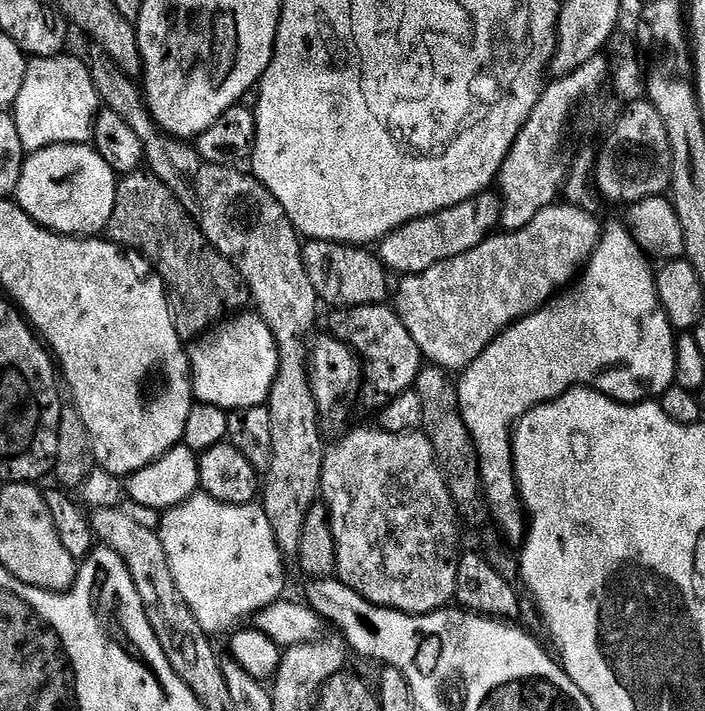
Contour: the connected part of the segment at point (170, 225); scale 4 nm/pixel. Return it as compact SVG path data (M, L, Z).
M147 170L132 172L117 183L114 214L110 214L106 236L112 243L143 257L164 280L164 287L175 297L176 329L181 340L185 342L195 341L213 326L243 313L247 309L244 307L249 307L248 287L238 274L236 267L225 256L218 254L218 250L214 246L210 246L210 242L202 234L202 230L196 225L194 218L190 218L190 214L186 214L182 202L178 202L178 198L174 198L172 191Z

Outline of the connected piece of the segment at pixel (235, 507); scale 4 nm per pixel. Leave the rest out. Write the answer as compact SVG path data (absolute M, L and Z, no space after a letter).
M197 494L187 497L177 508L167 509L160 517L158 531L166 550L166 558L170 562L170 574L174 574L174 582L186 606L190 606L198 626L202 626L204 632L217 634L216 632L224 632L227 628L235 629L240 626L235 624L254 617L285 595L286 557L274 538L270 518L266 518L259 503L220 504L214 498Z

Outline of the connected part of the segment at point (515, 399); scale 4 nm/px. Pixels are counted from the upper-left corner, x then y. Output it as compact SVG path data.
M623 223L612 224L603 229L600 241L596 243L596 248L592 251L592 257L582 269L582 275L565 291L548 301L547 305L538 312L531 312L526 318L519 320L517 324L511 324L501 336L494 338L486 350L469 368L463 369L459 377L458 387L460 390L460 413L462 422L466 430L472 435L472 441L476 447L476 457L480 460L480 478L484 486L484 498L488 506L491 519L496 520L498 527L504 531L504 536L508 540L523 541L526 535L526 513L520 502L520 490L516 487L516 471L512 465L512 434L514 426L532 408L537 408L539 404L547 404L550 400L557 400L562 393L568 392L571 388L583 386L592 388L595 392L601 392L604 396L609 396L611 400L617 400L619 404L642 404L649 398L660 398L668 388L675 385L676 371L674 362L676 361L676 337L671 322L666 318L666 314L660 305L658 290L656 289L656 272L654 264L644 251L634 242L634 238L628 232Z

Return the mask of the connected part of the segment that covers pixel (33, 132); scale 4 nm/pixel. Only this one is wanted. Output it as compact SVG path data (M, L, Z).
M68 55L29 59L26 78L22 78L22 90L18 90L14 105L18 138L22 138L25 153L31 154L55 144L86 144L92 139L96 113L102 108L100 95L96 93L87 63Z

